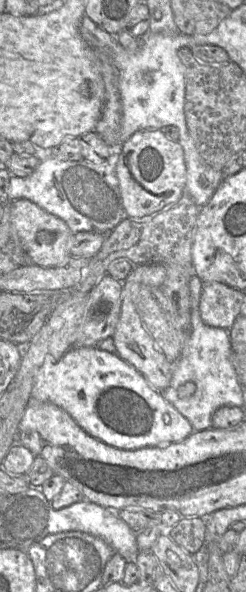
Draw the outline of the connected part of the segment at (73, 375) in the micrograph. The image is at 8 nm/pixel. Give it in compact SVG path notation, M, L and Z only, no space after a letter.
M98 347L75 348L60 359L45 359L36 375L31 400L60 407L89 435L121 449L164 446L194 432L189 420L132 365L117 353Z

